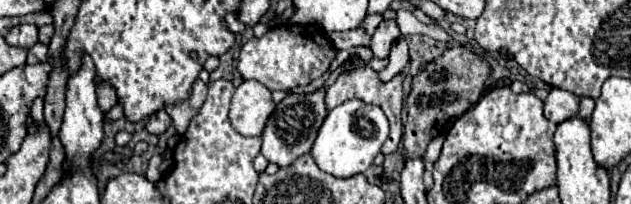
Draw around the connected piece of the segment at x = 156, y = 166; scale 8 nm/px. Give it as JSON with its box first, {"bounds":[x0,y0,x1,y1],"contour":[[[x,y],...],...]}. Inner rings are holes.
{"bounds":[146,155,162,183],"contour":[[[154,155],[154,157],[150,159],[148,169],[146,169],[146,179],[148,179],[150,183],[156,183],[156,181],[162,177],[162,173],[160,173],[160,163],[162,163],[160,155]]]}

